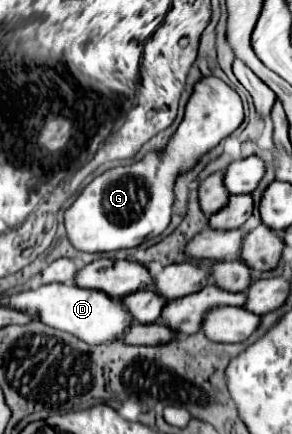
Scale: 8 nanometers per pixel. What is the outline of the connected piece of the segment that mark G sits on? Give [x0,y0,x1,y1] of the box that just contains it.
[64,77,244,253]

